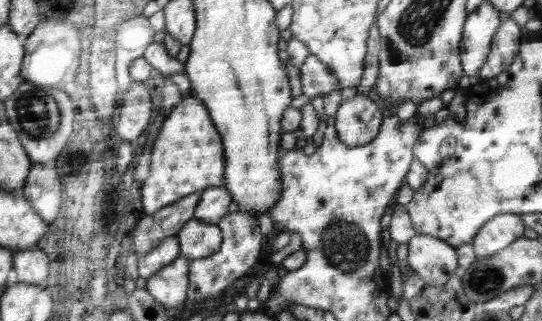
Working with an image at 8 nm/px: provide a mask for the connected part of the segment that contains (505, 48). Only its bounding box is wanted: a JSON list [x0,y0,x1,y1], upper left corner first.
[478,19,524,79]

